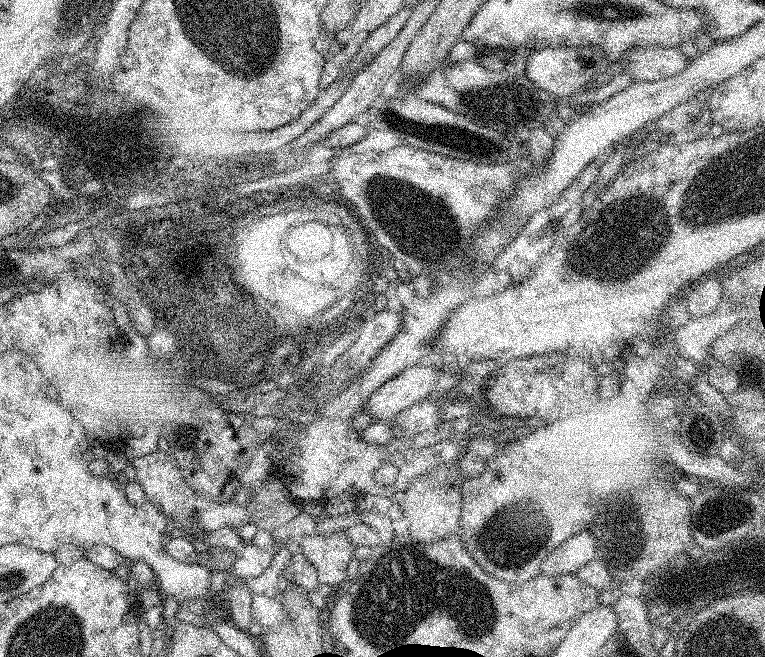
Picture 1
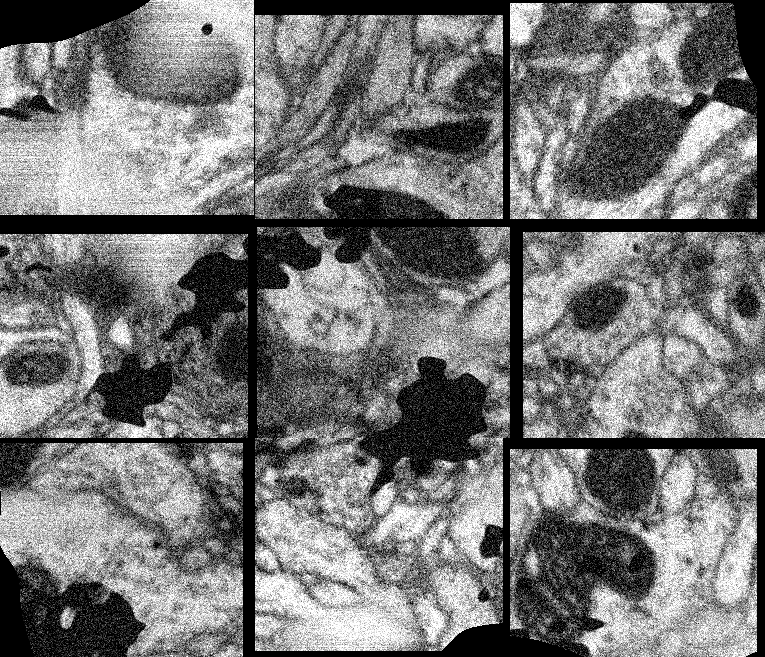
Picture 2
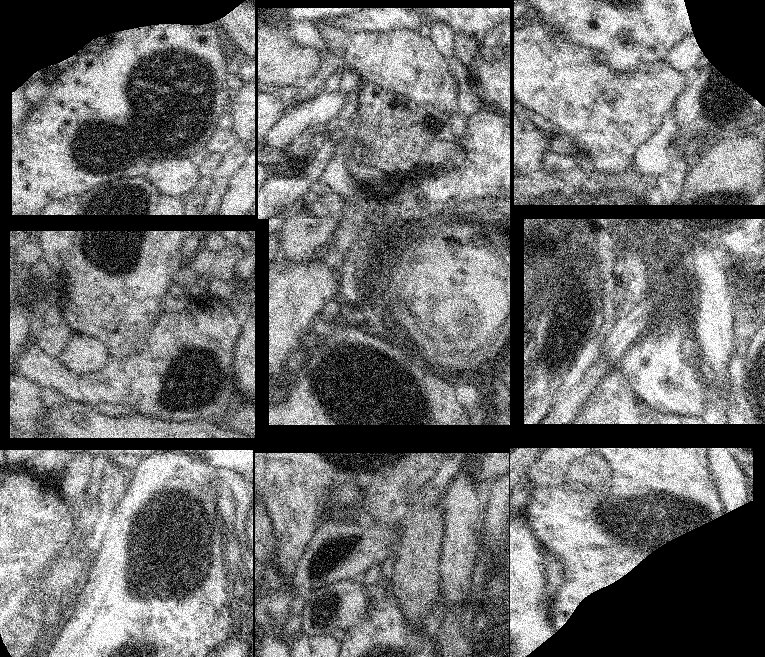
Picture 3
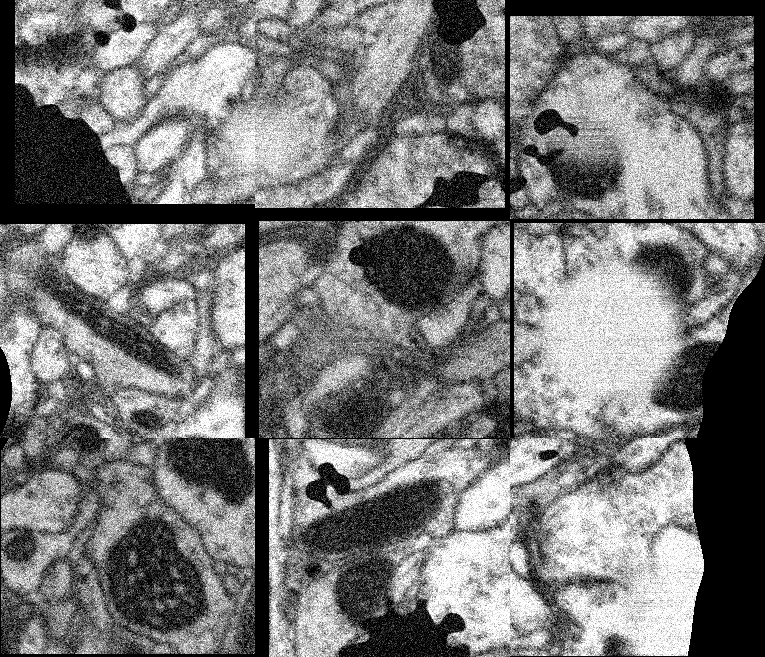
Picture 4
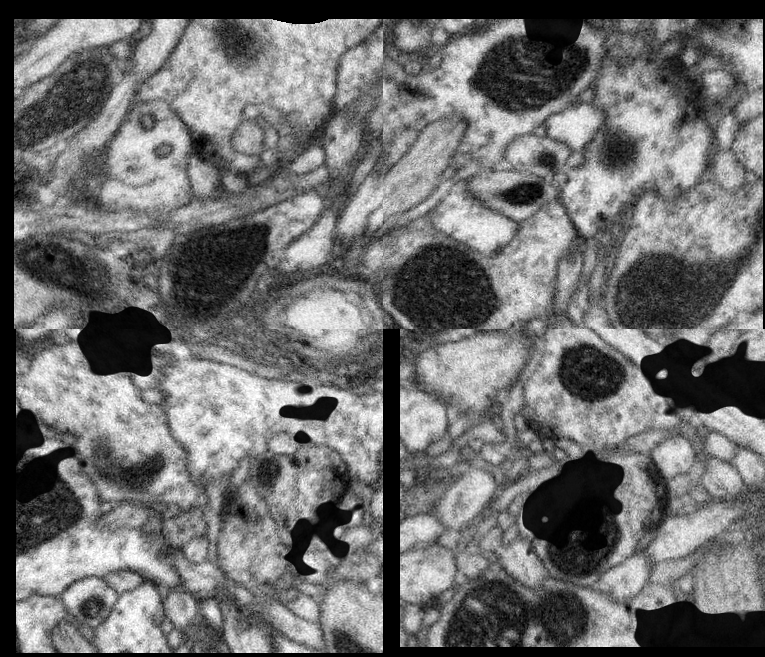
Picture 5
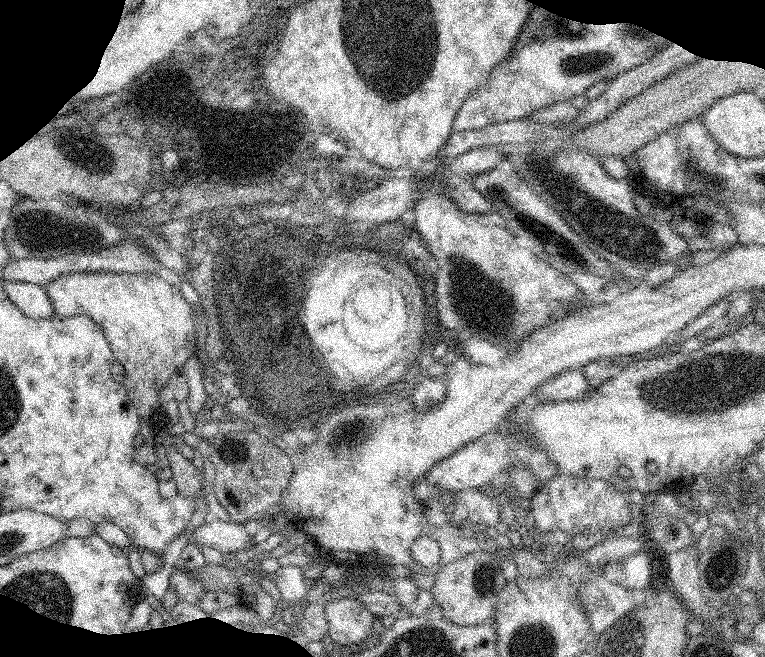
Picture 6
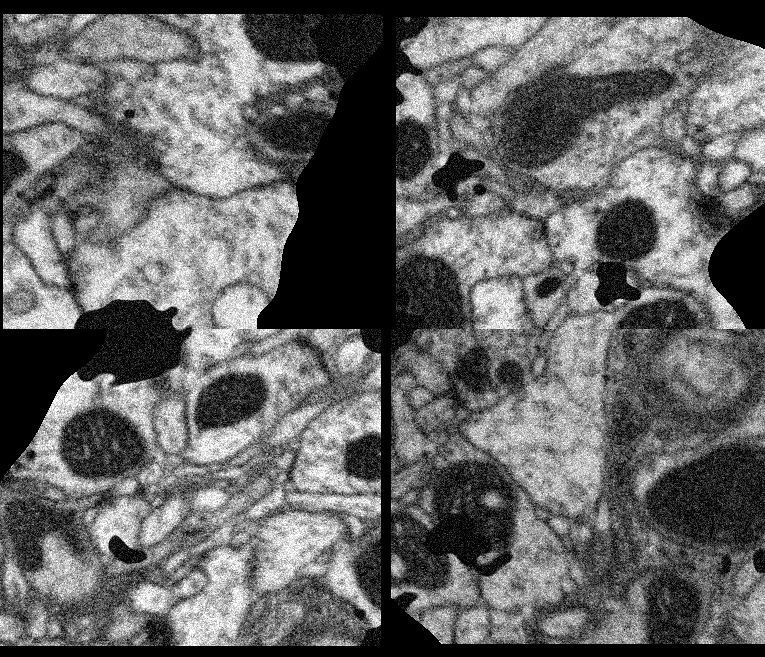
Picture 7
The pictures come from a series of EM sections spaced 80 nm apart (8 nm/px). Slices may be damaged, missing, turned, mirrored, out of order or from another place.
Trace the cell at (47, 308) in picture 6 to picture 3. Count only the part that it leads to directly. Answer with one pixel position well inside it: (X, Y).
(685, 55)

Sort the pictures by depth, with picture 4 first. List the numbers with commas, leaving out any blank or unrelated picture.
4, 7, 5, 3, 2, 1, 6

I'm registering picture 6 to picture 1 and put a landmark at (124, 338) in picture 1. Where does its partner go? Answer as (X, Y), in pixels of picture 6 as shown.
(191, 345)

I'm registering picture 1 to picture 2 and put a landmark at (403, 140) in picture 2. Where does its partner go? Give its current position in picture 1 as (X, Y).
(422, 134)

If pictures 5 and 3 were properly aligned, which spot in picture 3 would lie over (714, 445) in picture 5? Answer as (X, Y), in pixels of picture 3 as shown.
(51, 388)

